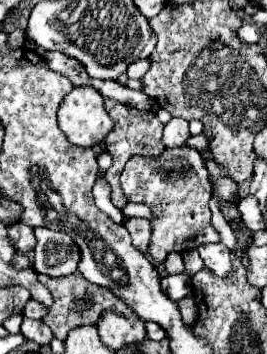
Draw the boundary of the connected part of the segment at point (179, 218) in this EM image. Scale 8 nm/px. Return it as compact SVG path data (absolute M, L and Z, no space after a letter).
M182 145L166 147L158 157L134 155L126 163L120 175L120 183L128 203L146 203L154 211L154 217L150 219L152 239L148 245L148 253L154 261L162 263L172 251L182 253L196 249L202 243L218 241L218 233L210 225L208 199L212 189L208 181L208 169L196 149Z

